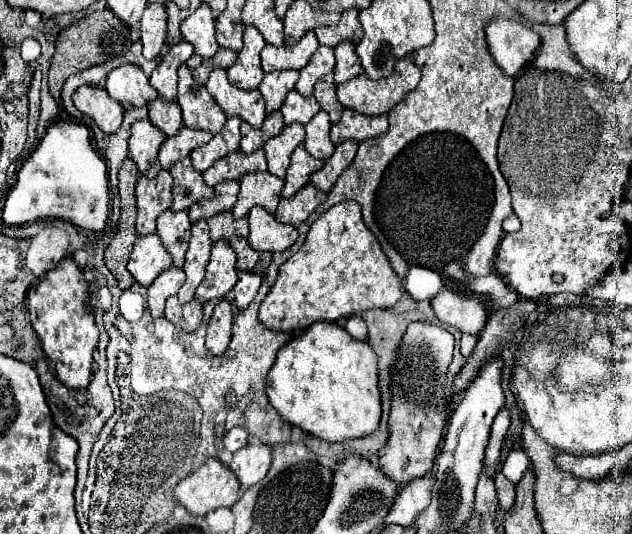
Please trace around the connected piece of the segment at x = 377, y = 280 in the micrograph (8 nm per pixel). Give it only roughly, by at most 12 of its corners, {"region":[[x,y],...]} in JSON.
{"region":[[361,206],[311,224],[259,306],[303,330],[405,294]]}

